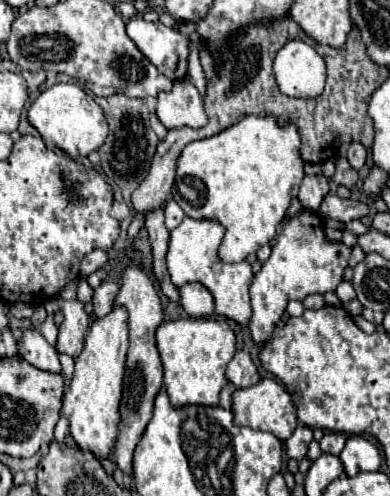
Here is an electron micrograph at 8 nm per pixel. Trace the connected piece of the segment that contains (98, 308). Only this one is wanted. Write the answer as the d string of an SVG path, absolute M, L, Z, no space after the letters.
M104 281L98 289L94 289L94 315L96 317L104 317L112 311L118 289L120 285L114 281Z

